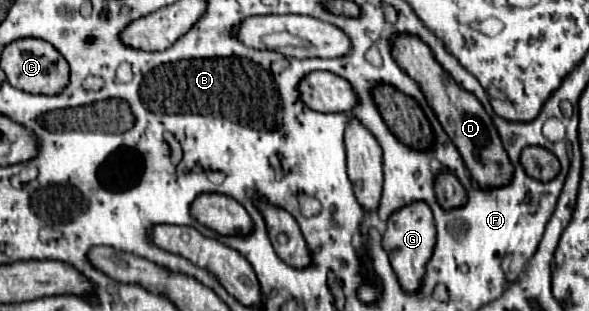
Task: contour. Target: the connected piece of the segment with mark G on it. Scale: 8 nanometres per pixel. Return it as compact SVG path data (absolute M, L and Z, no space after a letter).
M413 201L391 213L387 219L387 231L383 233L383 249L389 253L391 265L399 277L399 283L405 291L417 291L421 277L425 273L425 263L431 257L435 247L435 221L429 205L425 201Z

